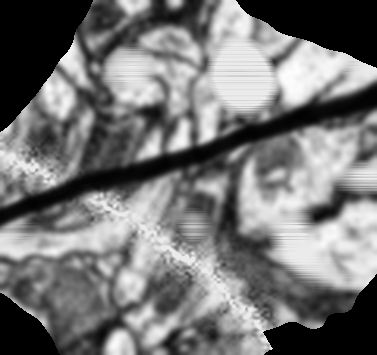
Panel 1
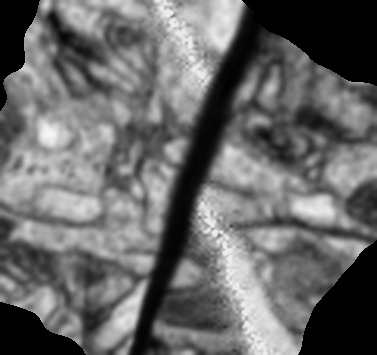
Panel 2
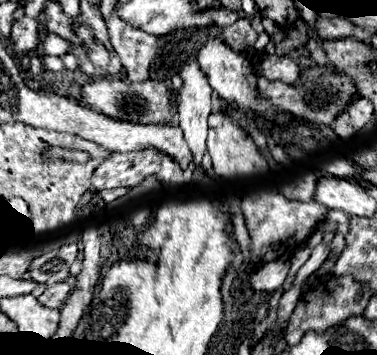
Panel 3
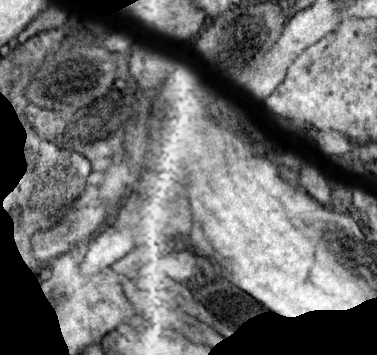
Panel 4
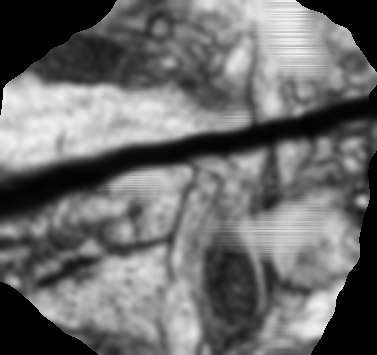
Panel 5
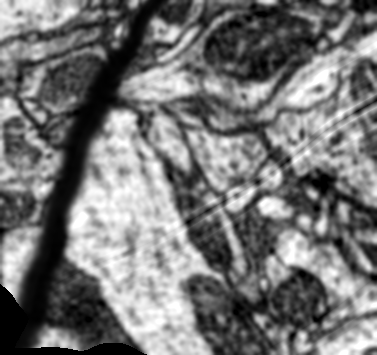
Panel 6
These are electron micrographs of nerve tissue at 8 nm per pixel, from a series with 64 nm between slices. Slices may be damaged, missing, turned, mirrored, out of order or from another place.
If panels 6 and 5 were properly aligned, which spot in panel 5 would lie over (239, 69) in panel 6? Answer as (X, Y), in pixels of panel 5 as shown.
(213, 262)

